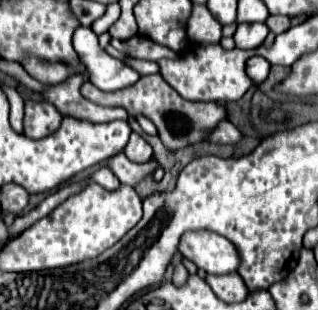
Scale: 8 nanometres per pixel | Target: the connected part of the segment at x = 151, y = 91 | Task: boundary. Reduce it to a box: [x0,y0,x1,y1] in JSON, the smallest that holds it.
[82,73,226,151]

